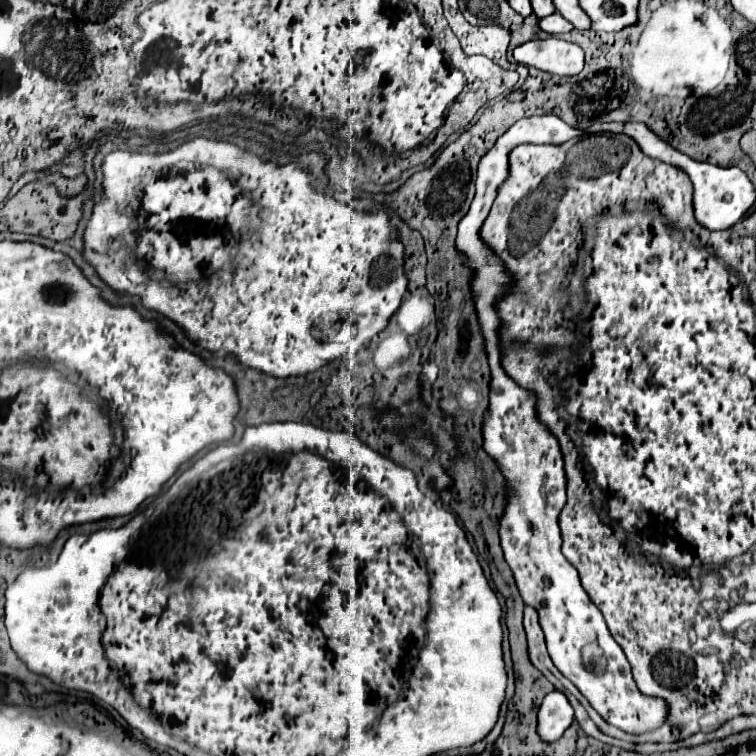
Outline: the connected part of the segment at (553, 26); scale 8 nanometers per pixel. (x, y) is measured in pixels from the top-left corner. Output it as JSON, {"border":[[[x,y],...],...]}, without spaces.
{"border":[[[558,12],[550,14],[548,18],[538,18],[538,26],[548,34],[564,34],[572,30],[572,24]]]}

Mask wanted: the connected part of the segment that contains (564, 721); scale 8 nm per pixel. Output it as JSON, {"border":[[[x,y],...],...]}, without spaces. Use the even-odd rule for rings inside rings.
{"border":[[[552,690],[550,694],[546,694],[538,712],[540,738],[546,742],[558,740],[564,734],[564,730],[572,724],[572,720],[574,720],[574,710],[568,698],[560,690]]]}

